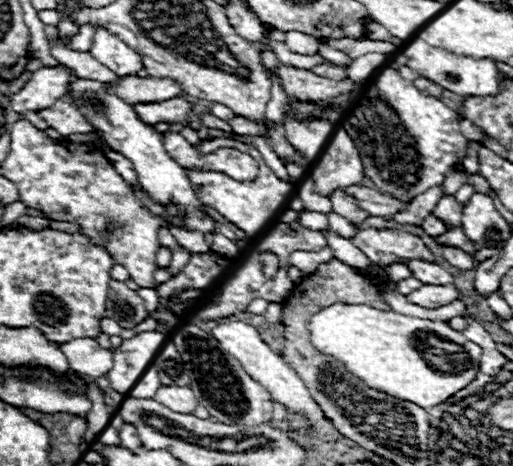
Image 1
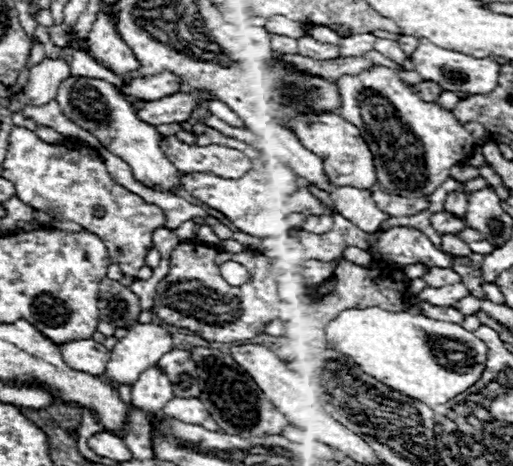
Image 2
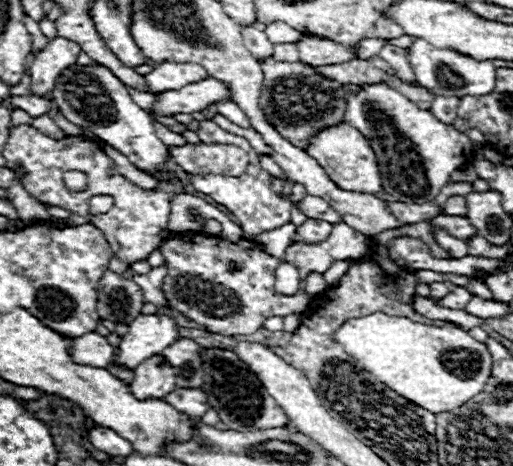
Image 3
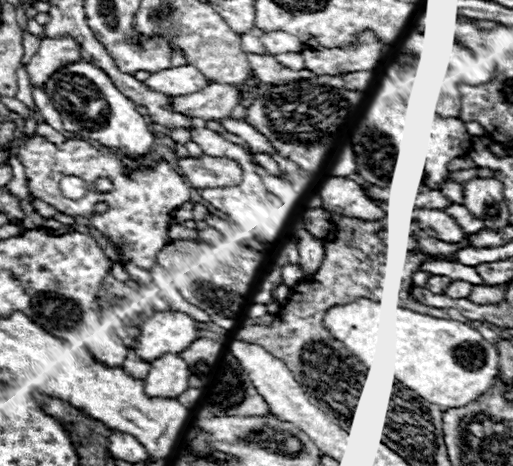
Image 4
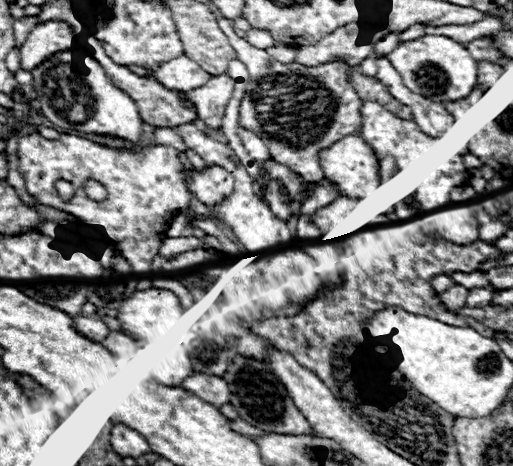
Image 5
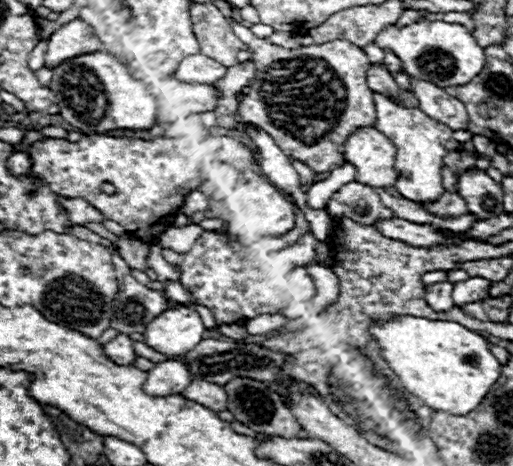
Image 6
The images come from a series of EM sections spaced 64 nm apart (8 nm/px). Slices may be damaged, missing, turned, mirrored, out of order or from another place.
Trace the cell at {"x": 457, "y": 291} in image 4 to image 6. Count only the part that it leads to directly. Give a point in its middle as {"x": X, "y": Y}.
{"x": 475, "y": 290}

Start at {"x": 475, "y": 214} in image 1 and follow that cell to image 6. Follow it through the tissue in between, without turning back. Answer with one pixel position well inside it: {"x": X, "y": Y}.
{"x": 485, "y": 198}

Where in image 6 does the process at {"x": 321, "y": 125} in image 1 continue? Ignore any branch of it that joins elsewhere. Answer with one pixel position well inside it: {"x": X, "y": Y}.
{"x": 374, "y": 157}

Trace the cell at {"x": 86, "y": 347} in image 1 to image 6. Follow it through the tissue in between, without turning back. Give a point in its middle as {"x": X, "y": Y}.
{"x": 121, "y": 350}

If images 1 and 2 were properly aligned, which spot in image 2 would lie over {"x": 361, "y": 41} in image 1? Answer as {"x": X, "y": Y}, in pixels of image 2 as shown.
{"x": 347, "y": 23}

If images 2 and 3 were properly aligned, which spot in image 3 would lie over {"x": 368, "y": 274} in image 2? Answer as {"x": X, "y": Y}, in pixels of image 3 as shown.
{"x": 369, "y": 280}

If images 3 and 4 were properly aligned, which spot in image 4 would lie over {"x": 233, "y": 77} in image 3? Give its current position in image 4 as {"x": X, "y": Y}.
{"x": 230, "y": 85}

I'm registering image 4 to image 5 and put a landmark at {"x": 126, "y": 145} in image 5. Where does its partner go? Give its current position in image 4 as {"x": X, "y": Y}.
{"x": 132, "y": 144}

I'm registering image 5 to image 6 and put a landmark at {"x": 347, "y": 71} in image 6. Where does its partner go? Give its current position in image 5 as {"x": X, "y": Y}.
{"x": 342, "y": 85}

